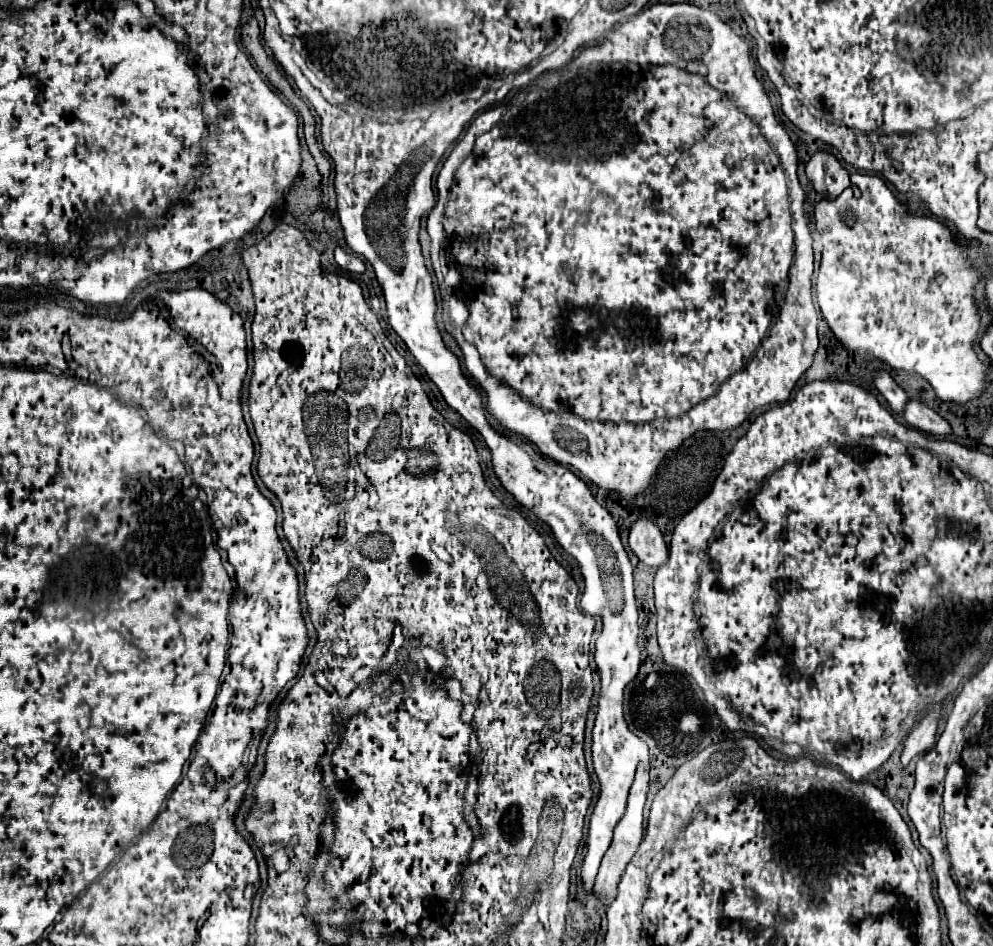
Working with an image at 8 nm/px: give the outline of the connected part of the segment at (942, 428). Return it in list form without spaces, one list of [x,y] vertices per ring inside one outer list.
[[[910,399],[906,403],[906,411],[904,411],[904,419],[908,425],[912,425],[918,431],[924,431],[932,437],[944,437],[950,435],[950,423],[946,419],[942,419],[936,411],[932,411],[930,407],[926,407],[924,403]]]

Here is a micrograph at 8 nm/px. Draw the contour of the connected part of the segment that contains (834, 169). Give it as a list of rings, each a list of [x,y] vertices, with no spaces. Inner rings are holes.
[[[818,151],[812,155],[806,165],[806,177],[822,197],[838,197],[846,187],[850,187],[848,171],[832,153],[826,151]]]

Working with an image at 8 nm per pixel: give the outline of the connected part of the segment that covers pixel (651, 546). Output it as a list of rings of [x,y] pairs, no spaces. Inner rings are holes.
[[[638,517],[636,523],[630,529],[630,549],[636,553],[636,557],[650,565],[660,567],[664,561],[668,561],[668,547],[664,543],[664,537],[660,529],[646,517]]]

